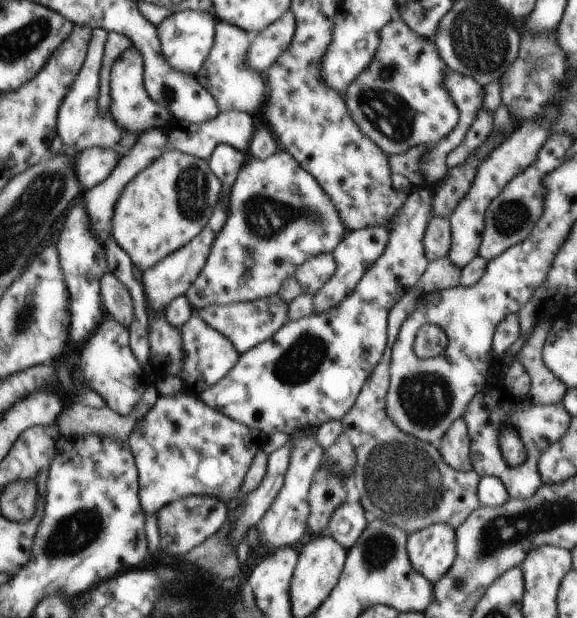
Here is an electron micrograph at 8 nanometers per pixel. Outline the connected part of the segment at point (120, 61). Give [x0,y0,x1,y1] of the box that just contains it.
[109,46,175,134]

